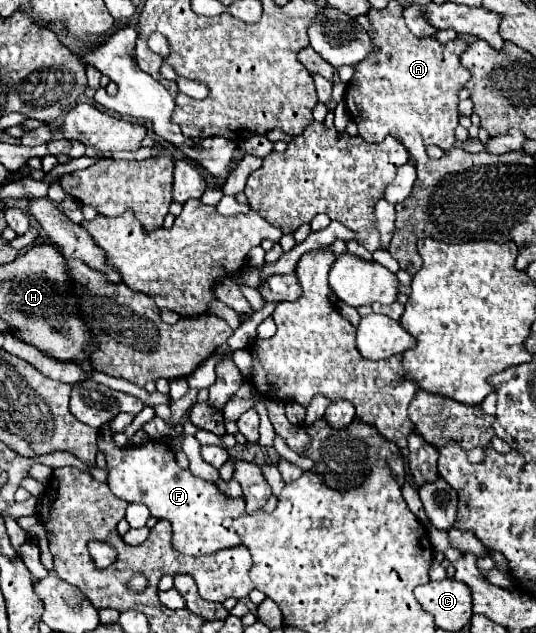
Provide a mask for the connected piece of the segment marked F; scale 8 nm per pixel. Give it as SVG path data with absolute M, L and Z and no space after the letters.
M101 427L99 449L107 457L109 487L127 501L141 503L149 509L151 517L165 519L173 527L173 547L185 555L211 555L221 549L239 547L241 539L233 529L233 521L245 513L245 501L225 497L215 483L199 479L175 463L175 453L161 441L147 441L143 445L115 447L111 431Z

